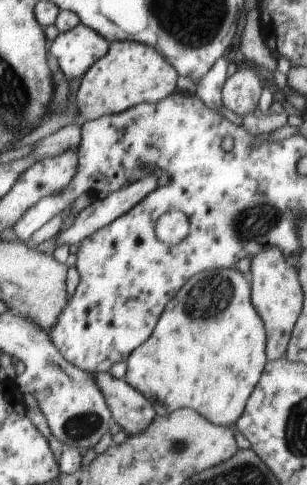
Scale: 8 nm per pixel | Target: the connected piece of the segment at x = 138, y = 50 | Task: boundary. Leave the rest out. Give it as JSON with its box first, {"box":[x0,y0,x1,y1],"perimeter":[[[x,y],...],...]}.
{"box":[76,41,178,122],"perimeter":[[[113,41],[108,53],[82,76],[76,91],[76,107],[85,122],[122,113],[141,103],[158,103],[175,92],[178,76],[172,64],[156,49],[142,43]]]}

